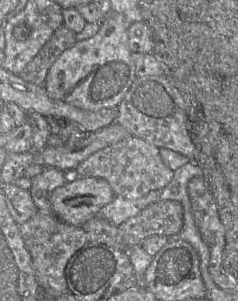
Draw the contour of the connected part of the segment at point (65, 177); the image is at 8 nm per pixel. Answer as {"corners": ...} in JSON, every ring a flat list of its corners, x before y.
{"corners":[[46,167,41,174,32,179,29,192,38,212,54,214,51,193,62,187,69,180,70,174,57,168]]}

